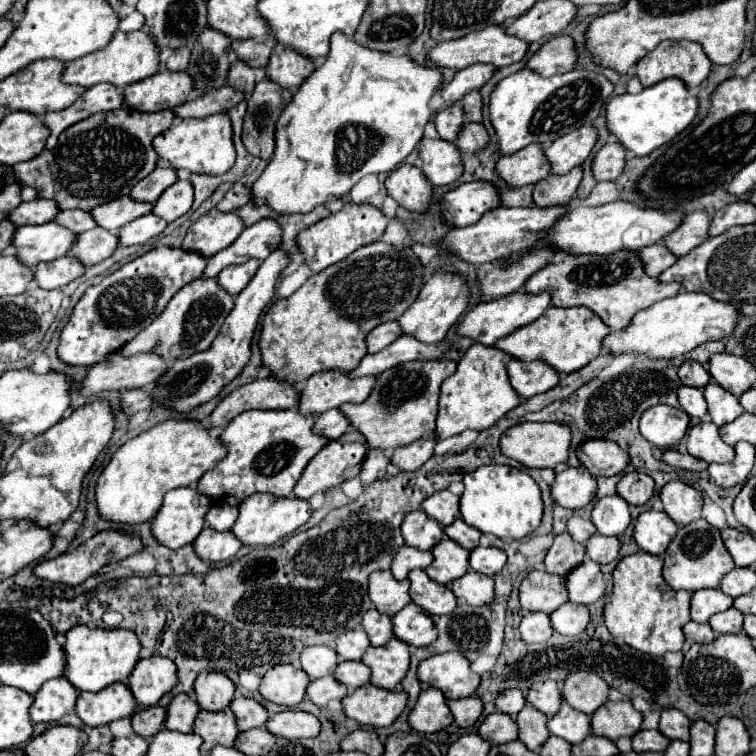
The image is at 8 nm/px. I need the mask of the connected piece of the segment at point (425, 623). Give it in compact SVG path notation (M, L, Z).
M415 603L403 607L397 615L393 615L391 621L393 621L393 635L397 639L403 639L403 643L411 647L425 647L437 639L437 629L431 617Z

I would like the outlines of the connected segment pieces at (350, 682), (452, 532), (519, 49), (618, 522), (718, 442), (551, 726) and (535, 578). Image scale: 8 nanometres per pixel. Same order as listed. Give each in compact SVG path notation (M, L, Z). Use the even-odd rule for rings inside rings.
M341 661L337 671L335 671L335 679L343 685L347 685L349 689L357 689L365 683L369 683L369 669L359 661Z
M455 519L455 523L451 523L451 525L447 525L445 529L445 535L449 537L449 539L453 539L453 541L457 541L461 547L465 547L465 549L473 549L477 543L479 543L479 537L481 537L481 533L477 531L477 529L473 529L473 527L469 527L463 519Z
M491 25L471 35L465 35L463 39L439 43L435 49L429 51L429 59L441 67L451 67L451 69L463 69L471 63L493 63L497 67L505 67L505 65L521 61L527 55L527 49L529 49L529 43L519 37L507 35L505 25Z
M619 495L599 499L591 511L591 523L601 535L623 533L631 523L627 501L623 501Z
M699 423L687 433L687 453L707 463L729 463L735 457L731 445L723 443L715 423Z
M563 705L561 711L557 711L555 715L549 717L547 729L551 735L563 737L569 743L581 743L591 731L589 721L591 721L589 715L579 713L575 709L571 709L569 705Z
M531 571L519 587L519 601L521 609L527 613L551 613L567 601L565 579L559 575L551 575L547 571Z

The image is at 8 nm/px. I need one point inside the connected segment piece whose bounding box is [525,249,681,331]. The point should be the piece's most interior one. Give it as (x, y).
(615, 286)

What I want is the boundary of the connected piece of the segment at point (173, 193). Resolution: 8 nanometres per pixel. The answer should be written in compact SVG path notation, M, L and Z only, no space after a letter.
M177 181L169 189L165 189L163 195L157 199L153 213L171 223L177 217L185 215L191 209L191 205L193 205L191 181Z

